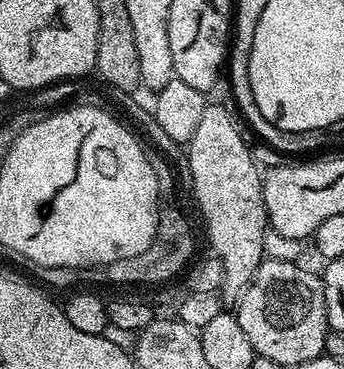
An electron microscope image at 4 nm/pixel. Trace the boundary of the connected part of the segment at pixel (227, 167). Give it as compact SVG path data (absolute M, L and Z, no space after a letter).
M206 105L203 117L195 127L195 136L191 136L187 144L187 150L189 150L189 178L193 181L193 194L197 197L197 206L205 217L205 234L213 245L212 253L223 264L223 284L219 294L226 303L233 304L249 287L255 272L266 257L267 215L262 171L260 169L257 171L257 162L253 159L240 128L237 127L238 119L234 111L230 110L225 106Z

